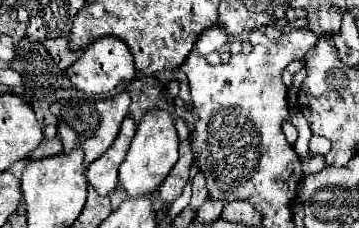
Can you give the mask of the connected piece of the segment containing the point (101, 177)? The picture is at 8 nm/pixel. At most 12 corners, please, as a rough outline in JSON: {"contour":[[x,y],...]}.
{"contour":[[128,114],[110,150],[88,166],[88,182],[102,196],[118,184],[118,166],[136,134]]}

